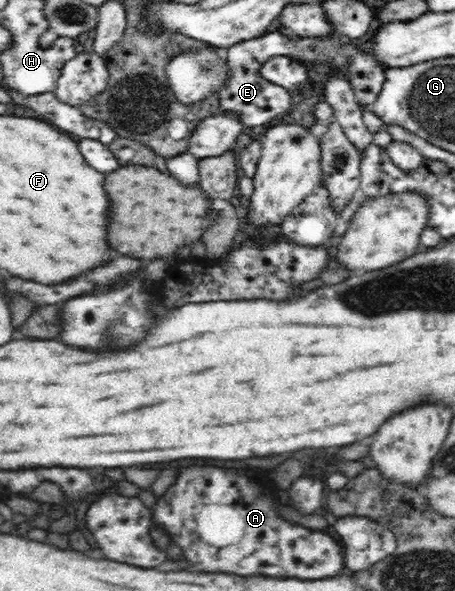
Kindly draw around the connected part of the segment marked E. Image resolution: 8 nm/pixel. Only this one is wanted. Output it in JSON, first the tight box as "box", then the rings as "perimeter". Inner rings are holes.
{"box":[218,30,385,127],"perimeter":[[[282,30],[240,42],[225,50],[224,56],[228,60],[231,72],[228,73],[228,78],[223,82],[222,89],[218,93],[220,113],[231,114],[244,127],[260,126],[270,122],[278,114],[288,112],[288,108],[292,104],[290,100],[295,100],[295,96],[292,96],[292,93],[284,85],[268,81],[261,73],[264,64],[274,56],[332,64],[333,70],[344,71],[350,79],[360,106],[374,104],[385,81],[384,71],[377,64],[378,61],[374,54],[364,55],[357,39],[350,39],[342,35],[335,35],[328,41],[320,41],[320,39],[302,39]]]}

